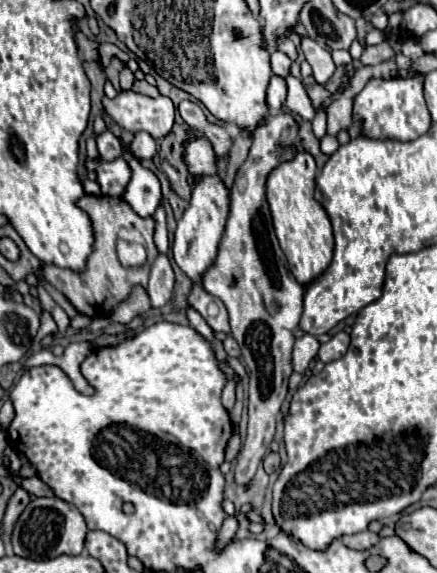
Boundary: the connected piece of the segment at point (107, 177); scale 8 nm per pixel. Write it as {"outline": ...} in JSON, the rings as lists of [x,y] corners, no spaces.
{"outline":[[[99,158],[85,162],[87,170],[97,172],[97,184],[101,186],[101,194],[105,196],[121,196],[129,184],[131,170],[123,158],[117,158],[113,162],[103,162]]]}

